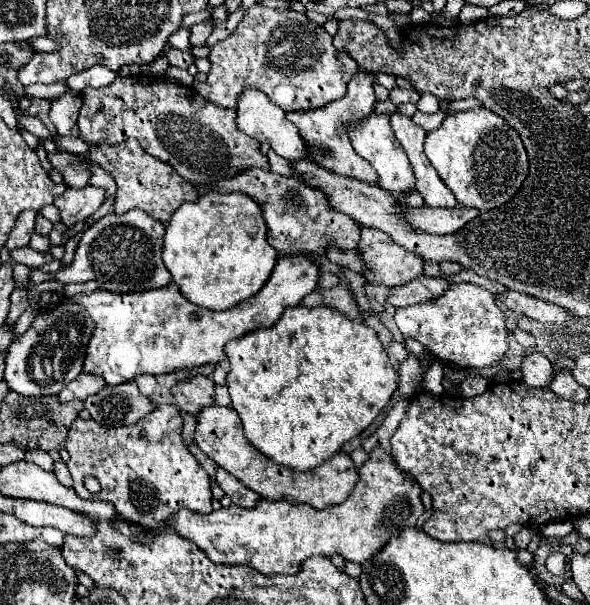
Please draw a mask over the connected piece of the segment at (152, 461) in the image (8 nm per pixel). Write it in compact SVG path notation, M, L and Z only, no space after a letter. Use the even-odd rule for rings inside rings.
M159 405L153 413L145 415L139 419L135 425L127 427L113 427L105 429L93 419L75 419L71 429L67 431L67 441L65 449L69 451L69 471L75 481L75 493L83 499L89 501L109 501L113 503L115 511L125 517L131 523L143 525L143 527L157 527L159 523L167 521L171 515L177 513L177 509L191 509L199 513L211 513L211 485L209 485L209 475L207 471L197 463L197 459L189 453L181 439L181 427L183 427L183 417L177 405ZM87 475L93 475L101 483L101 493L91 495L83 487L83 479Z

